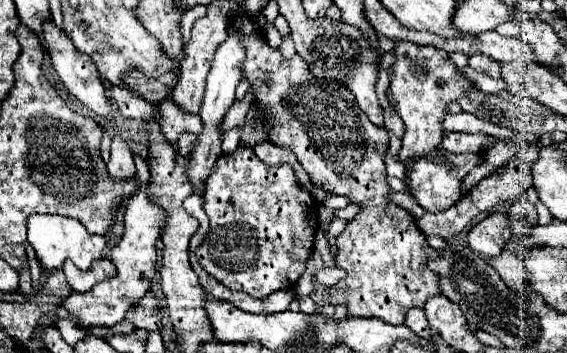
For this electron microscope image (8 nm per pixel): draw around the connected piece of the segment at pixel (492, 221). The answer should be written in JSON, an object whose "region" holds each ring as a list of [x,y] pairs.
{"region":[[[489,214],[481,222],[477,222],[469,232],[469,246],[483,254],[485,258],[497,258],[501,254],[505,242],[509,240],[509,228],[505,222],[505,214]]]}

